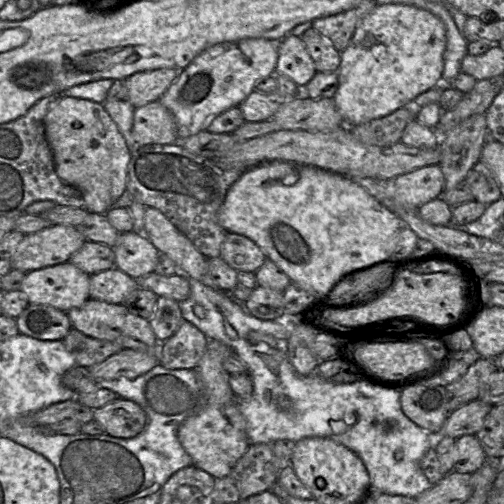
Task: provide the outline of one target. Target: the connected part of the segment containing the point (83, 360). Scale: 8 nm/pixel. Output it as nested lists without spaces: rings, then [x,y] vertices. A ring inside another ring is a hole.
[[[74,328],[62,341],[66,350],[75,359],[76,364],[86,368],[103,362],[123,349],[118,343],[86,336]]]

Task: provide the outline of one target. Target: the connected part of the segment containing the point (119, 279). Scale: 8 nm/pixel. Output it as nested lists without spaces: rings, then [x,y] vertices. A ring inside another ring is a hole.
[[[116,267],[90,276],[90,298],[111,304],[121,304],[139,288],[137,280]]]

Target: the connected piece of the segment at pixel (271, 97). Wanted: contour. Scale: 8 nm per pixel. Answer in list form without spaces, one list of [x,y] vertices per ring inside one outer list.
[[[253,91],[239,107],[245,121],[260,122],[272,118],[286,101],[287,98],[279,92]]]

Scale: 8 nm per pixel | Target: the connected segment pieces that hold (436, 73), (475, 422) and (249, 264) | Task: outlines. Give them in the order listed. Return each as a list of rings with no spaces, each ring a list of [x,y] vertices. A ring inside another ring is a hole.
[[[383,4],[377,6],[370,13],[362,18],[350,40],[349,45],[341,53],[341,63],[338,69],[338,89],[333,97],[335,105],[344,118],[346,126],[354,126],[381,118],[391,114],[403,107],[412,107],[413,100],[421,93],[442,84],[442,73],[444,70],[444,52],[446,49],[446,28],[441,19],[431,12],[411,5],[404,4]]]
[[[479,399],[473,400],[449,414],[441,435],[457,439],[464,435],[476,435],[483,427],[493,405]]]
[[[228,233],[220,257],[236,271],[256,272],[267,260],[262,249],[246,236]]]

